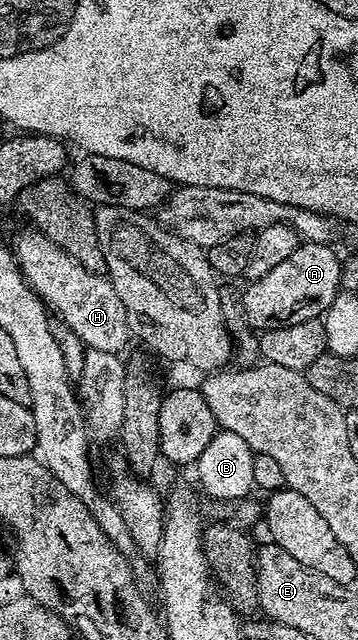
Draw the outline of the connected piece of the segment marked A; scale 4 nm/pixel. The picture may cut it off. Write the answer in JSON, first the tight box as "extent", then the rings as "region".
{"extent":[242,242,341,333],"region":[[[300,242],[299,247],[293,249],[293,253],[289,253],[289,257],[285,257],[285,261],[281,261],[281,265],[269,269],[269,273],[265,273],[265,277],[248,282],[246,284],[248,287],[247,289],[245,287],[242,296],[245,315],[248,317],[250,327],[254,328],[256,332],[262,333],[278,327],[288,327],[301,321],[319,319],[329,309],[335,295],[341,290],[339,280],[341,259],[340,256],[335,256],[333,248],[334,246],[325,243]]]}

